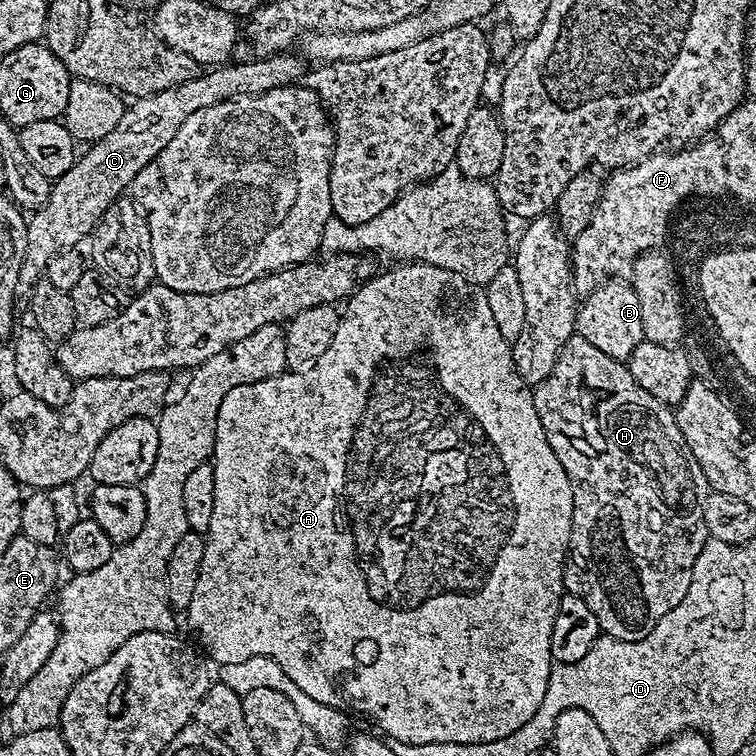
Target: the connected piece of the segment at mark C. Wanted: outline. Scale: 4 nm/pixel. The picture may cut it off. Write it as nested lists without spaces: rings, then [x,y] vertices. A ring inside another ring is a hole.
[[[294,52],[274,53],[268,57],[251,59],[246,62],[236,64],[228,62],[211,67],[203,71],[196,79],[186,81],[160,93],[135,99],[125,109],[118,126],[106,138],[91,143],[87,147],[89,149],[86,154],[83,153],[70,170],[55,179],[45,204],[31,213],[33,216],[30,216],[28,220],[30,243],[27,246],[27,257],[24,260],[23,277],[27,281],[30,279],[30,282],[38,280],[59,249],[69,248],[74,242],[87,239],[95,231],[109,206],[125,193],[123,191],[128,184],[135,183],[141,170],[174,140],[175,134],[178,134],[181,129],[181,124],[186,122],[191,114],[197,113],[200,109],[208,109],[210,106],[217,105],[218,102],[234,100],[237,96],[256,96],[274,89],[291,87],[303,77],[301,75],[306,70],[303,60],[294,55]]]

